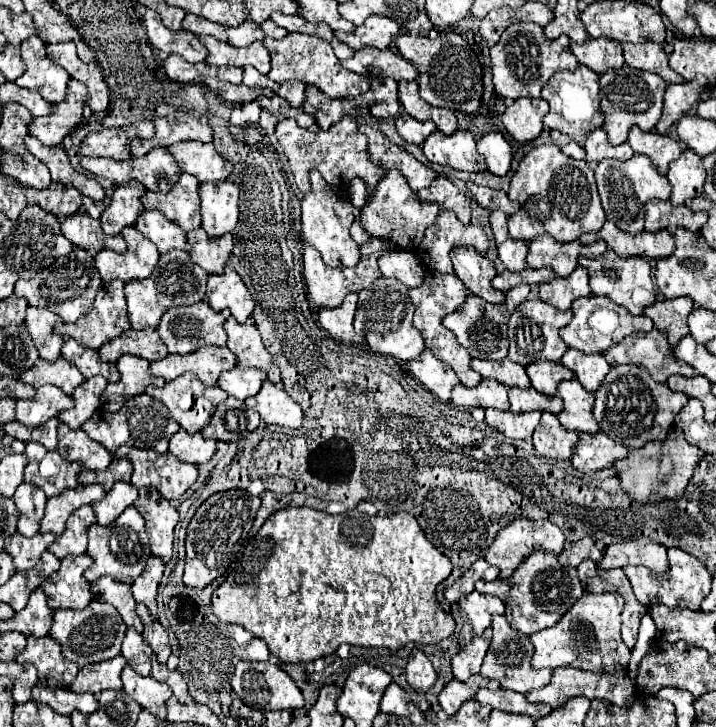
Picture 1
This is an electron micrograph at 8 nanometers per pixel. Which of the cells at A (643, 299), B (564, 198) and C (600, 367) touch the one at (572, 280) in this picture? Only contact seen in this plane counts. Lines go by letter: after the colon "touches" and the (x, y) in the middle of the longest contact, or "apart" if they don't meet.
A: touches (588, 277)
B: apart
C: apart

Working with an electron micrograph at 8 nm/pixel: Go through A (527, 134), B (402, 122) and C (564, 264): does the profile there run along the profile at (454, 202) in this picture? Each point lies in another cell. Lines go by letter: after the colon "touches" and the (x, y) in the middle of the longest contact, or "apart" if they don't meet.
A: apart
B: apart
C: apart

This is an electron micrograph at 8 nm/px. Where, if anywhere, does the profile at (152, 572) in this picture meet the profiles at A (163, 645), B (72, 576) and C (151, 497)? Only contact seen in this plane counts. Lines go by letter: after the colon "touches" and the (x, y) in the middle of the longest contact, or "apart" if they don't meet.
A: touches (148, 610)
B: apart
C: touches (159, 558)

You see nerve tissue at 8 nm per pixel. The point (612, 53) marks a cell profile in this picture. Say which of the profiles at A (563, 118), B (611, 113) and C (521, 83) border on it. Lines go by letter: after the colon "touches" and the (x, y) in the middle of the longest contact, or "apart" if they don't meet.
A: touches (589, 68)
B: touches (611, 69)
C: touches (573, 53)

